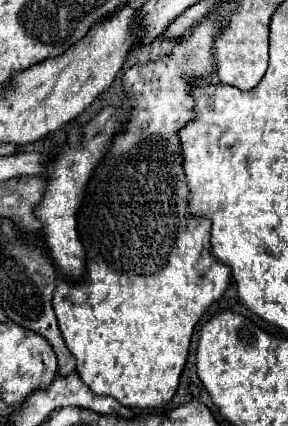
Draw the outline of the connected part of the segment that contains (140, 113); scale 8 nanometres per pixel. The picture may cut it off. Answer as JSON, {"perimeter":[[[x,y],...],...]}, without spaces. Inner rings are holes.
{"perimeter":[[[201,19],[201,23],[195,25],[193,31],[189,33],[189,39],[181,39],[181,45],[173,49],[171,57],[159,59],[159,61],[147,63],[147,65],[133,65],[131,69],[125,71],[123,89],[133,99],[131,115],[129,115],[125,131],[115,137],[109,155],[97,167],[97,171],[95,171],[95,175],[93,175],[93,179],[91,179],[91,183],[87,187],[87,195],[83,199],[81,211],[79,211],[79,235],[81,235],[81,241],[83,241],[85,253],[87,253],[87,275],[77,285],[75,283],[71,285],[71,283],[59,279],[55,295],[53,295],[53,307],[55,307],[55,315],[57,315],[57,321],[59,321],[61,335],[65,339],[67,349],[71,351],[71,355],[77,361],[77,375],[83,379],[83,383],[95,395],[115,397],[125,407],[139,407],[139,409],[163,407],[163,405],[167,405],[173,399],[173,395],[177,391],[177,385],[179,385],[181,371],[183,371],[185,361],[187,361],[193,329],[199,323],[199,319],[205,315],[205,311],[215,301],[219,301],[223,297],[223,293],[225,293],[225,289],[229,285],[229,269],[227,269],[227,265],[217,263],[211,257],[211,253],[209,253],[209,229],[211,229],[211,223],[209,221],[195,221],[189,215],[187,197],[185,197],[187,191],[185,191],[185,181],[183,181],[183,175],[181,175],[181,155],[179,155],[179,143],[177,143],[179,127],[183,127],[187,123],[187,119],[193,119],[193,99],[187,95],[187,85],[189,83],[197,83],[197,77],[201,77],[201,75],[213,73],[211,45],[213,45],[213,27],[205,27],[205,19]]]}

